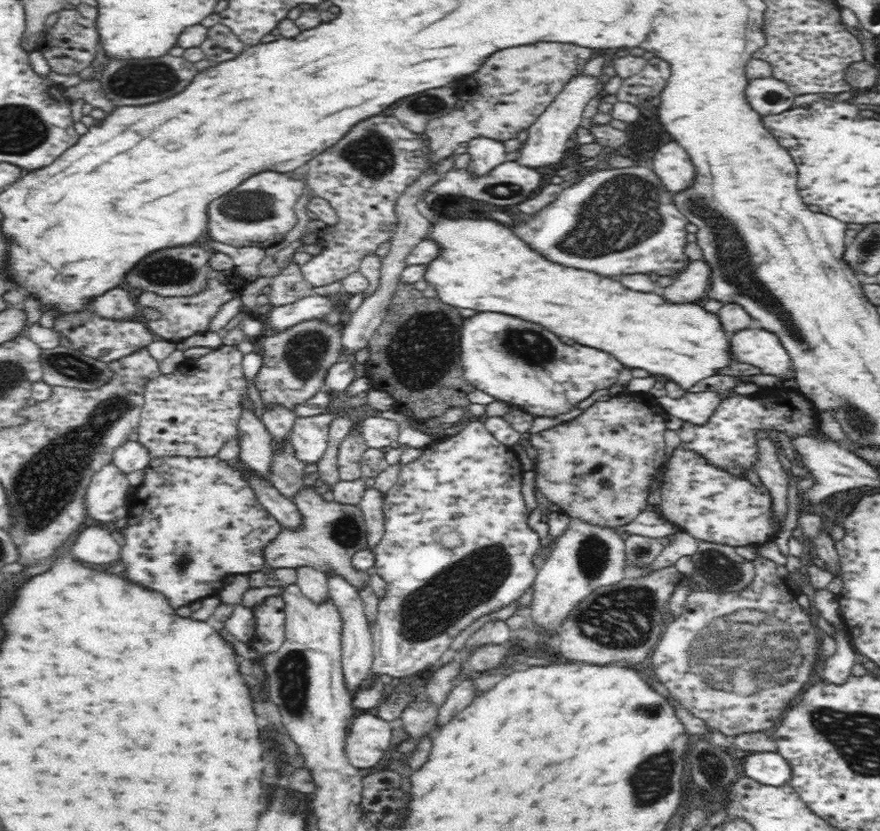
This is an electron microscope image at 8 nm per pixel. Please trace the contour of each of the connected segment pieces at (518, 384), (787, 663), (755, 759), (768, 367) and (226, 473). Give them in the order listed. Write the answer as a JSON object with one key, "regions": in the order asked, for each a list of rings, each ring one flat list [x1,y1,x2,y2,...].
{"regions":[[[492,312,478,314,476,318,466,320,462,330,462,352,460,366,464,370,464,379,476,389,484,391,496,400,511,404,517,410,526,412,534,418,558,418,574,410,580,402,588,400,594,392,604,390,616,384,616,378,622,370,622,364,606,352,586,348,582,344,564,344,556,334,546,330,540,324,526,322,514,316,498,316]],[[758,554,753,560,755,568,754,580,750,588,741,594,716,595,714,592,704,592,692,589,686,600,682,603,681,611,678,614,671,615,665,623,665,629,662,631,658,642,654,645,652,654,650,654,650,664,654,672,654,678,666,688,668,696,680,704,682,710,692,714,694,718,704,720,713,731,722,732,724,736,734,737,740,734,752,732,772,732,782,724,786,712,798,704,798,693,802,686,808,680,811,668,811,662,814,658,814,646,819,644,819,629,814,627,807,617,805,611,797,602,796,589,792,587,787,579,782,577,782,572,778,572,778,565,774,560,762,557]],[[777,752,751,753,744,758,745,776,758,784,780,787,792,780,792,765]],[[744,328,734,332,734,352,738,352,740,362,760,366,764,373,773,375,792,374,791,359,784,349,781,339,762,328]],[[215,456,208,459,163,459,162,461,154,460,149,463,145,470,145,478,142,485,138,486,132,499,129,500,127,507,129,518,126,526,126,534,124,534,124,544,120,547,120,566,122,572,119,573,120,578,125,580,131,586,139,586,150,592,154,592,165,598,170,608,176,610,184,605,190,605,198,598,204,599,210,594,188,594,188,592,208,592,208,584,212,582,220,582,224,580,226,574,250,574,264,570,259,558,259,548,265,545,273,536,280,533,281,526,266,512,266,509,260,504,254,489,250,487,248,482,243,479,242,472,232,463,220,462]]]}

